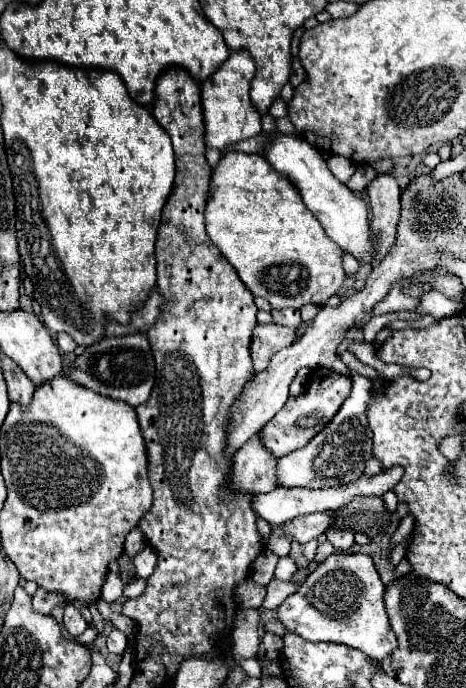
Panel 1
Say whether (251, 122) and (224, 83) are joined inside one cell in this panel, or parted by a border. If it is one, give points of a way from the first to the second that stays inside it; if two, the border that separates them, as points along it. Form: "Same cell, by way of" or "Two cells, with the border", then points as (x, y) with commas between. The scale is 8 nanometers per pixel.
Same cell, by way of (246, 100)

